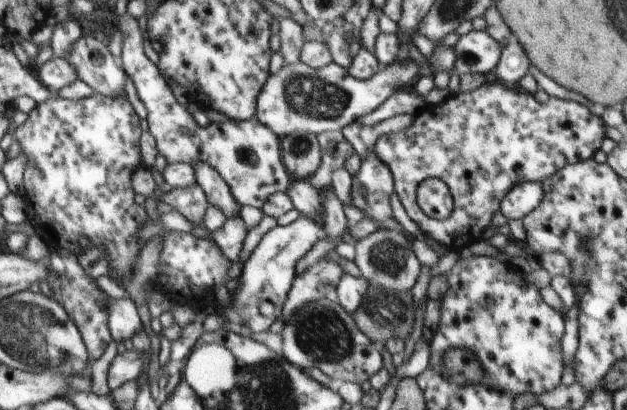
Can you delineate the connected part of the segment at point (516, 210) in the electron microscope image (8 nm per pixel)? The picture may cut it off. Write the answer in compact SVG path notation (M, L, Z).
M541 181L516 184L502 200L500 210L508 219L522 219L539 206L543 197L544 188Z

